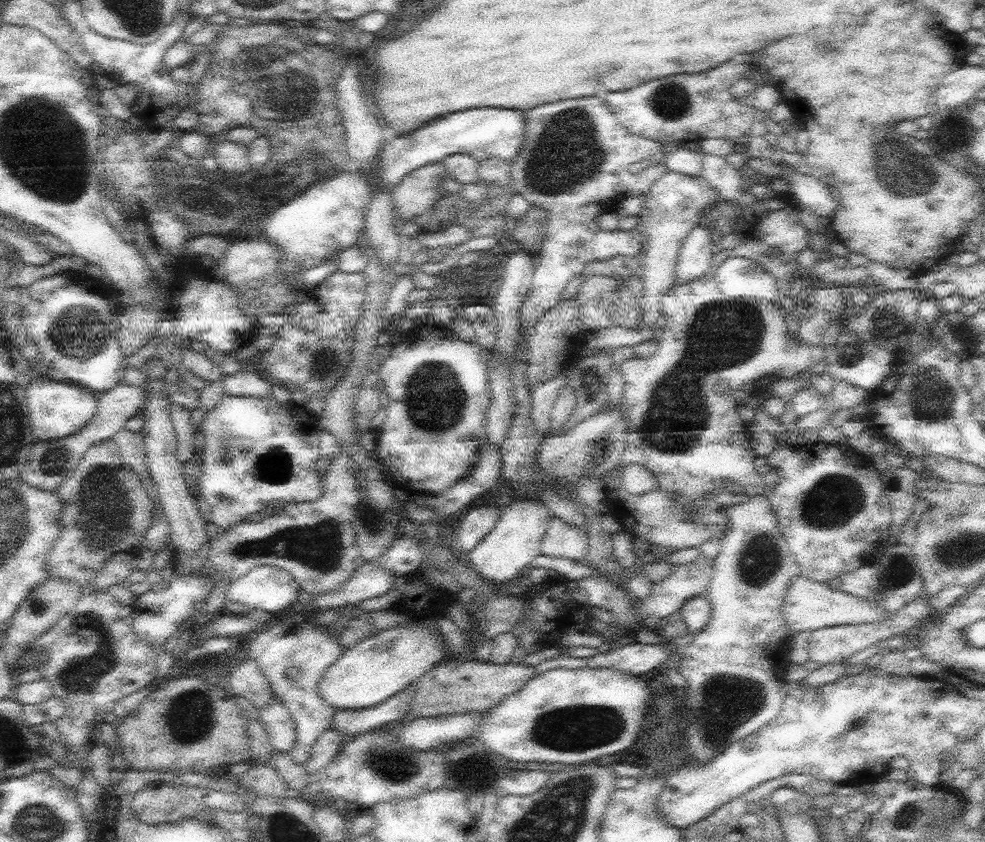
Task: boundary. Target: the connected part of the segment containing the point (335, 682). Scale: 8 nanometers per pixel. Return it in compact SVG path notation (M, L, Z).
M415 622L413 626L397 626L383 630L379 636L373 638L363 638L359 644L345 650L343 656L339 656L339 660L335 660L335 664L331 664L323 672L317 684L319 698L331 704L331 708L337 708L339 712L373 708L395 696L397 692L405 690L429 668L443 662L443 642L443 636L433 636L419 622Z

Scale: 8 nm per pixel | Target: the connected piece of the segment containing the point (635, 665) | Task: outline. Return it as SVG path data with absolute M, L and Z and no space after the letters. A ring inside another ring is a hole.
M637 640L633 644L611 648L607 654L595 654L587 660L581 658L569 658L569 656L555 656L535 666L535 676L541 676L543 672L565 668L565 670L581 670L581 668L609 668L617 672L625 672L629 676L639 676L643 672L649 672L657 666L667 664L669 652L655 644L639 644Z

